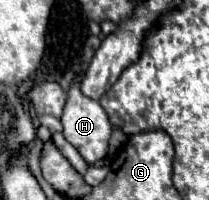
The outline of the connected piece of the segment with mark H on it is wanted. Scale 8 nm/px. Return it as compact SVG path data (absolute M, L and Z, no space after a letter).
M88 36L86 44L84 44L84 56L82 56L82 68L68 92L68 100L66 100L66 106L64 106L64 114L62 114L62 124L64 124L64 138L80 152L80 156L86 160L88 166L94 166L98 160L102 160L108 152L108 140L112 136L112 126L108 122L108 116L106 112L102 110L102 106L92 100L92 98L86 98L82 92L80 92L80 80L84 76L84 70L92 58L92 54L96 52L96 48L100 46L100 38L98 36Z

